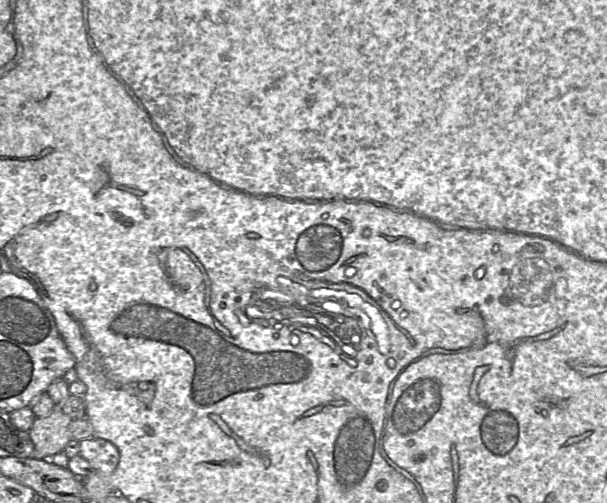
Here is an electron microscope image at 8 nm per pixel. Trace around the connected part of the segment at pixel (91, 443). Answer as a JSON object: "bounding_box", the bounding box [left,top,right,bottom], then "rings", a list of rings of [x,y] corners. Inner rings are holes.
{"bounding_box":[79,437,120,475],"rings":[[[91,437],[80,441],[79,456],[86,459],[96,472],[110,475],[119,463],[120,452],[110,441]]]}

